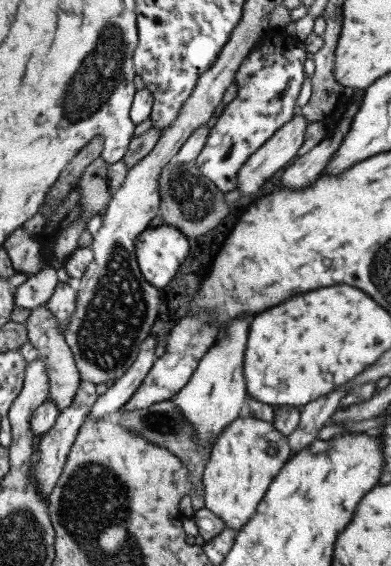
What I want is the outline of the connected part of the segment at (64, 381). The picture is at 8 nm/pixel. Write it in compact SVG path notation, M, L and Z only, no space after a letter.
M46 303L30 309L30 314L23 324L27 341L31 342L31 345L39 352L38 358L41 359L43 367L45 367L48 379L48 399L60 413L62 409L65 409L65 406L70 405L80 380L71 351L65 344L59 324L50 310L46 308Z

